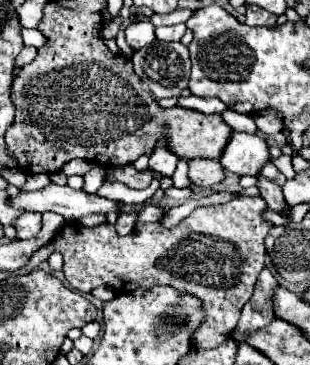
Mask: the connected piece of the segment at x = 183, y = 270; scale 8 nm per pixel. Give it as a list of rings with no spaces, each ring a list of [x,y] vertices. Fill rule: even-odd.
[[[261,196],[233,198],[225,204],[195,208],[193,214],[171,230],[159,224],[143,224],[135,236],[117,236],[109,224],[95,228],[87,228],[81,222],[65,224],[53,238],[53,244],[37,250],[16,273],[22,276],[35,270],[53,250],[59,250],[69,284],[83,294],[89,294],[97,286],[133,292],[137,288],[169,284],[179,292],[185,290],[203,300],[207,318],[193,334],[193,344],[197,348],[217,348],[235,328],[239,312],[251,298],[257,276],[265,268],[265,238],[273,228],[263,216],[265,210]]]

